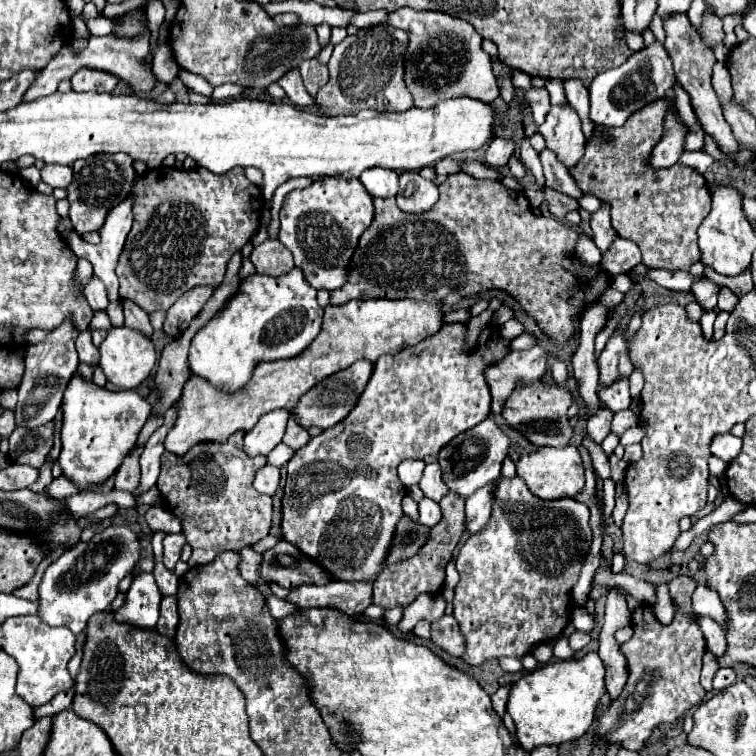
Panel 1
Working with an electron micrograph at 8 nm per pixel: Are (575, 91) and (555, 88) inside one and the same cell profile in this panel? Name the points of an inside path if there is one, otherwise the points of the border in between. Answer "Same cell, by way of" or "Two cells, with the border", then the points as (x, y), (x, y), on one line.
Two cells, with the border (564, 81), (566, 104)

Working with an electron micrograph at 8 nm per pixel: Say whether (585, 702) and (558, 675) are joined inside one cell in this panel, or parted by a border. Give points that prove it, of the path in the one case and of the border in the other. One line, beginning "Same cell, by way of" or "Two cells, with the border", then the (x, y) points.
Same cell, by way of (564, 694)

